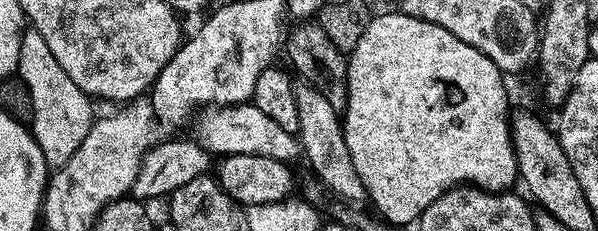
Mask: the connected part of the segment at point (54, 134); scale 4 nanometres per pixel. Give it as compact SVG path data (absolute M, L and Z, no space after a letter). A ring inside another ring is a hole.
M32 26L22 32L19 46L16 73L31 94L32 118L29 128L43 153L45 164L56 170L66 164L90 133L95 119L94 101L67 77L67 72L56 61L43 36Z

